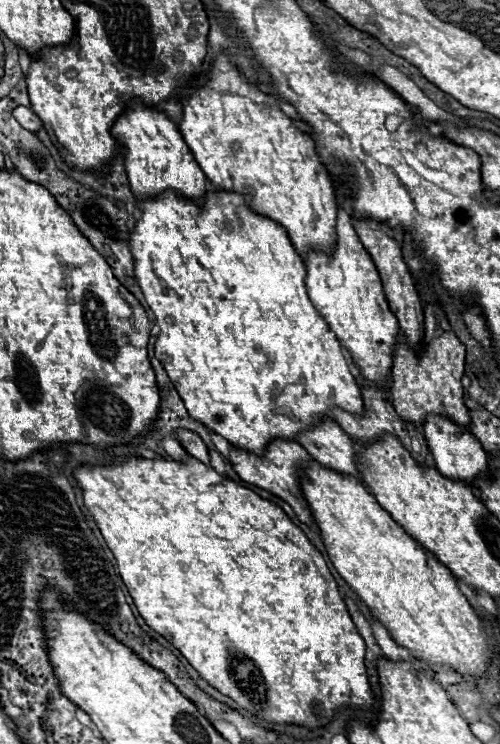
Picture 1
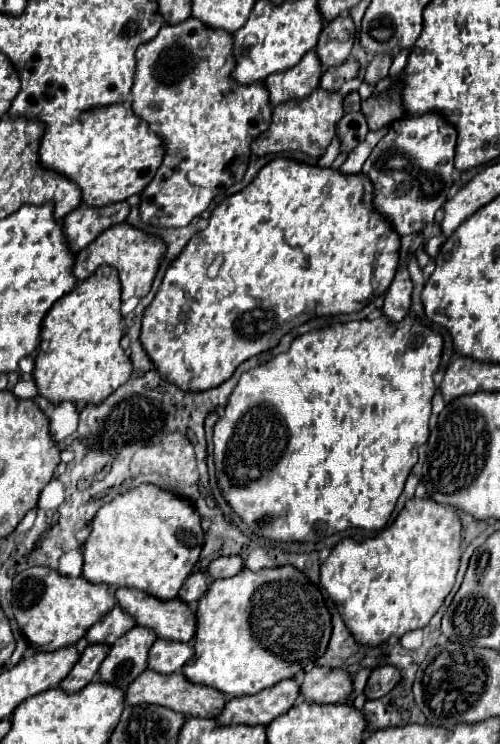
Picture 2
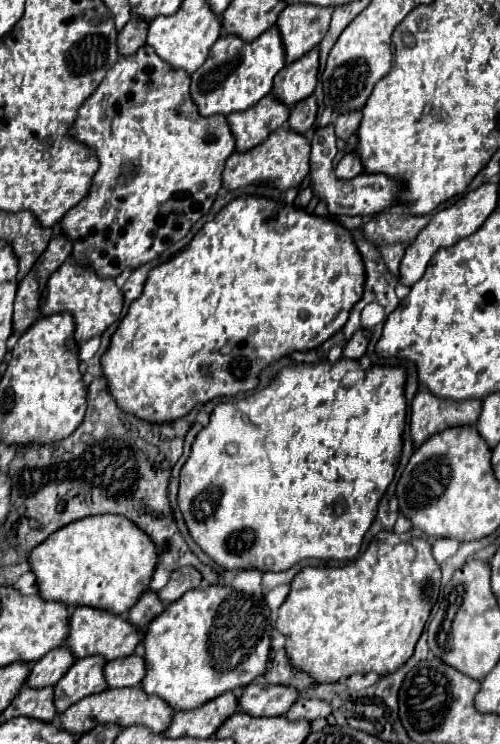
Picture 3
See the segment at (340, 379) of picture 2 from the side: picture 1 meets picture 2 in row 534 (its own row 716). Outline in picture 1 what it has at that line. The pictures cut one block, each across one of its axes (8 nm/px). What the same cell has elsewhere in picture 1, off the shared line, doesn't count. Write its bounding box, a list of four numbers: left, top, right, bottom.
[74,456,374,728]

